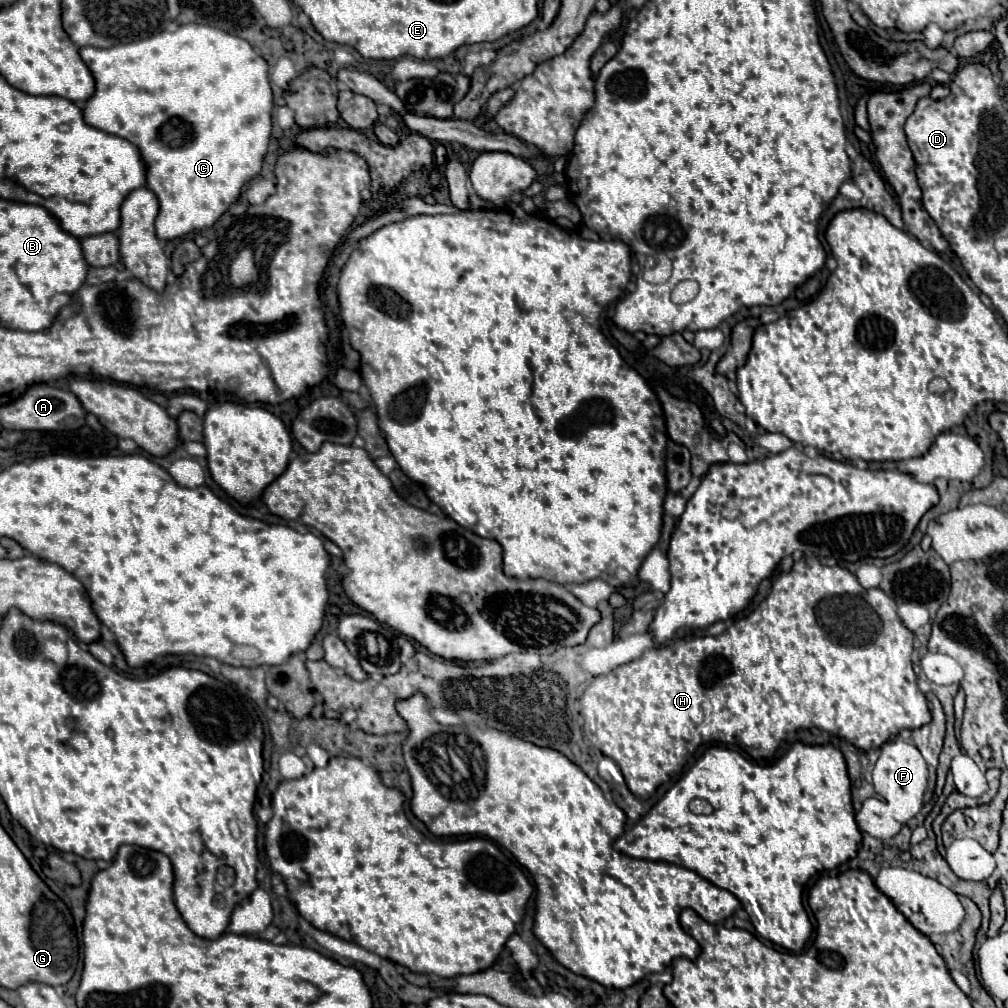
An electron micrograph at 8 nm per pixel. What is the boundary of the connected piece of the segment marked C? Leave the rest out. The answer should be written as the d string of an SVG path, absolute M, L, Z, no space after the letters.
M184 24L174 32L160 32L112 48L84 46L80 56L96 80L96 92L84 106L84 120L140 148L146 164L146 186L160 200L158 238L174 240L210 228L240 198L242 186L262 170L274 106L266 60L244 38L202 24Z

